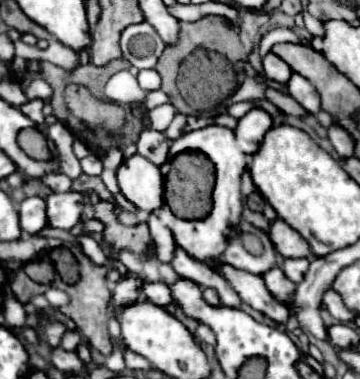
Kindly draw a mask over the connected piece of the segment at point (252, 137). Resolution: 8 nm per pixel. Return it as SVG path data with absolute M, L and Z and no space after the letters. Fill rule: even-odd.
M252 108L246 116L242 116L236 124L234 136L244 154L254 154L264 138L264 134L272 128L272 118L262 108Z

